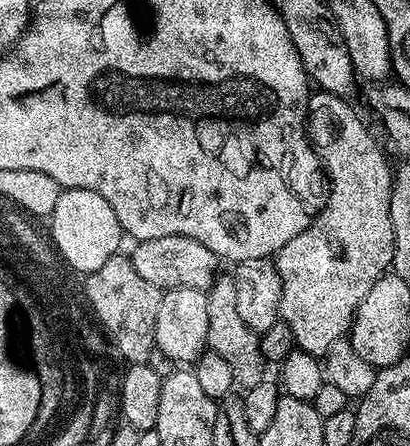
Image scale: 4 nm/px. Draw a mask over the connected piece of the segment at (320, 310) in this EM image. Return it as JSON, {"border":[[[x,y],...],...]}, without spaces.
{"border":[[[326,90],[311,93],[306,105],[306,138],[318,151],[326,170],[330,195],[324,208],[276,255],[280,272],[280,321],[290,329],[297,349],[315,356],[325,356],[330,349],[349,335],[354,314],[364,296],[394,264],[394,233],[390,219],[390,197],[394,187],[392,165],[378,147],[374,134],[362,123],[362,118],[349,106],[346,98]]]}

